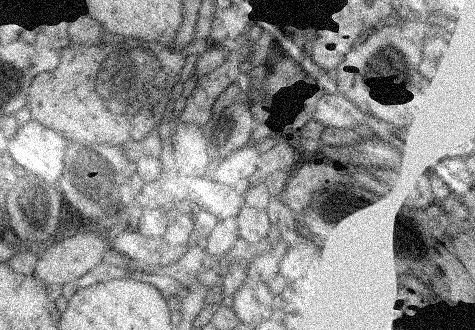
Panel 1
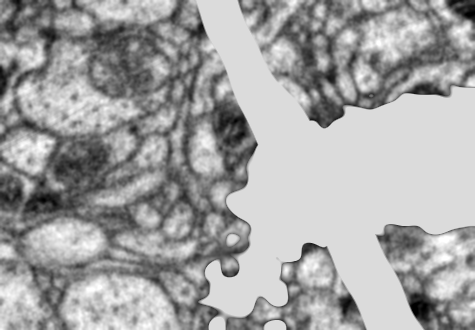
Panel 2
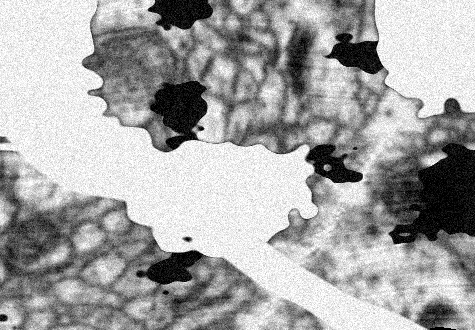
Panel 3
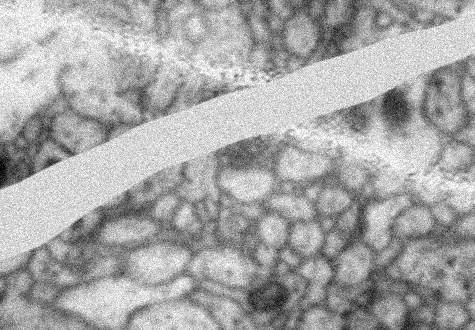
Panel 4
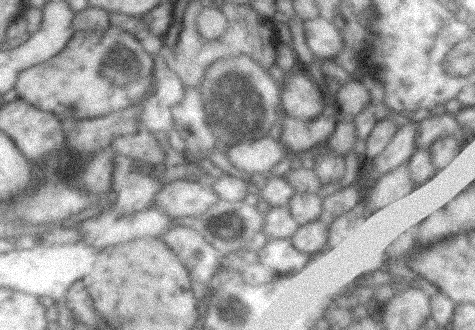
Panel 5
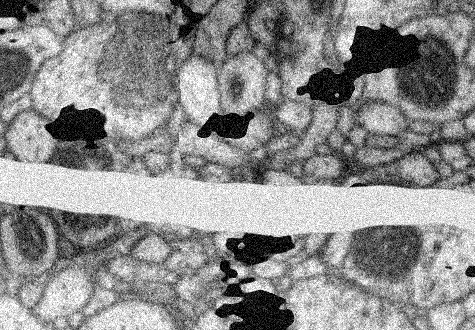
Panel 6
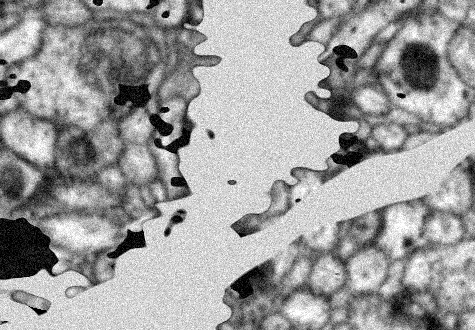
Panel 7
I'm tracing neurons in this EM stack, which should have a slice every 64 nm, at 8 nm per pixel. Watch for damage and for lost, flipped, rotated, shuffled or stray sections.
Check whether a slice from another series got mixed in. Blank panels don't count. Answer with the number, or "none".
none

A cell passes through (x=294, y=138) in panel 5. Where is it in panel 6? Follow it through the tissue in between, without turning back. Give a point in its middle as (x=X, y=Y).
(x=255, y=131)

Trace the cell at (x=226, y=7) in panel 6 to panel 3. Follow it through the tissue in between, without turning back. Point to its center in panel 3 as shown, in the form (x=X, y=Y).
(x=221, y=81)

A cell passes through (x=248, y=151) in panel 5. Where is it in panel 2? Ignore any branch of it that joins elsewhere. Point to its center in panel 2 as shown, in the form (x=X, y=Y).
(x=204, y=153)

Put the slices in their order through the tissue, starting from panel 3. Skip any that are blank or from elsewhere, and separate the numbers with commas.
3, 6, 1, 2, 7, 4, 5

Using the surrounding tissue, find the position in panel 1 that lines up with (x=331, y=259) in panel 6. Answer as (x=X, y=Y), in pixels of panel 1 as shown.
(x=284, y=208)

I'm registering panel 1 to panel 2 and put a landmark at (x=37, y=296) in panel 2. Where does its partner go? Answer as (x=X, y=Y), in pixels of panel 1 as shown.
(x=47, y=309)

